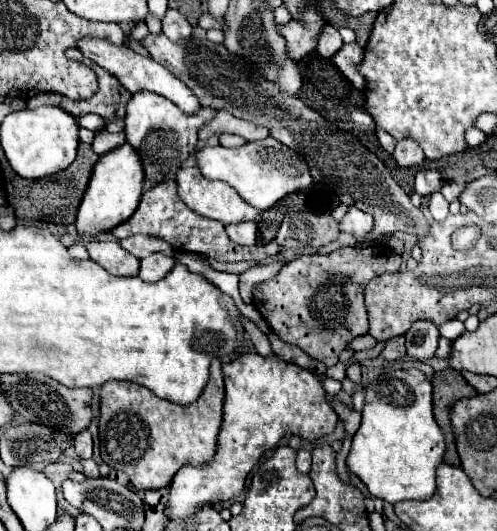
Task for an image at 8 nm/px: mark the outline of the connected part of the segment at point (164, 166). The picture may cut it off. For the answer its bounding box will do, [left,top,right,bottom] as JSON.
[125,91,215,185]

